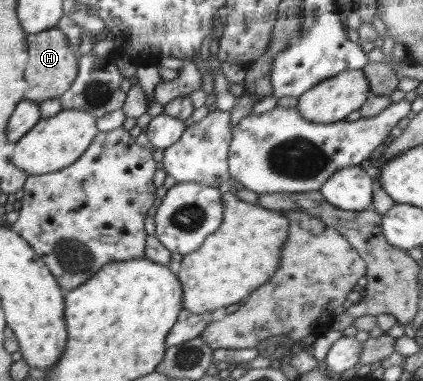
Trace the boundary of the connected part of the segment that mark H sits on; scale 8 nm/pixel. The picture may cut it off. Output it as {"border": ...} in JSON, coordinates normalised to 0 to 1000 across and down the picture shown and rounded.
{"border":[[[121,73],[90,89],[71,89],[69,165],[61,173],[61,218],[69,234],[61,239],[59,260],[90,273],[125,257],[142,257],[184,202],[184,142],[182,131],[163,113],[154,84],[139,73]]]}

